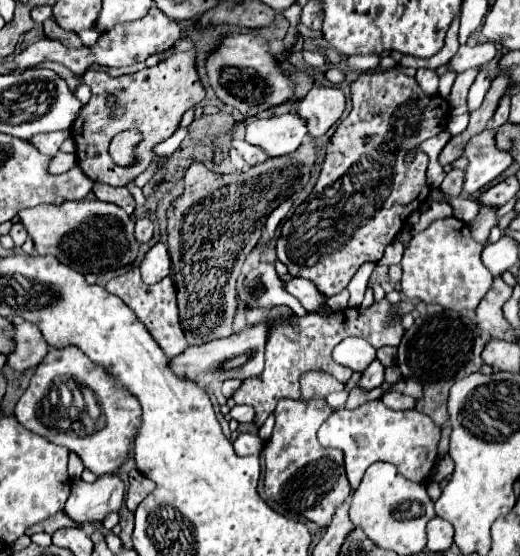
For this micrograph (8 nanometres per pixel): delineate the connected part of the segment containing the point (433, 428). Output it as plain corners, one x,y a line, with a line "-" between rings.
370,400
354,410
338,408
328,420
320,426
318,438
320,444
328,448
340,448
344,452
344,466
350,488
356,490
366,468
374,462
390,462
398,468
404,478
412,482
422,482
430,476
430,458
432,458
432,444
434,444
434,458
436,448
440,442
440,426
432,422
430,416
418,410
392,410
386,408
382,400

